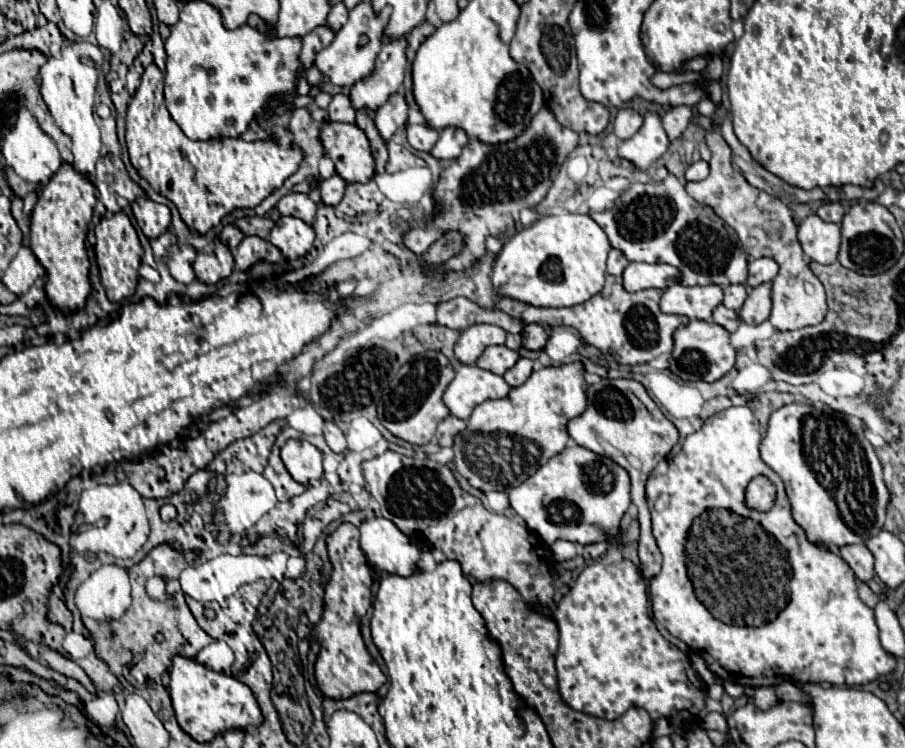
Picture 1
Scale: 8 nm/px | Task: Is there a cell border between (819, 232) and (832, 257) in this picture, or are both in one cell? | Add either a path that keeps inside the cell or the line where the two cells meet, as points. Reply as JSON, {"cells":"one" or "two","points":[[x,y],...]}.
{"cells":"one","points":[[825,255]]}

